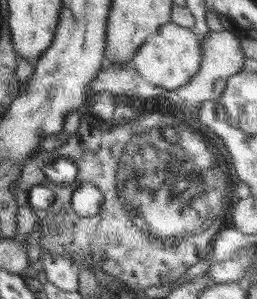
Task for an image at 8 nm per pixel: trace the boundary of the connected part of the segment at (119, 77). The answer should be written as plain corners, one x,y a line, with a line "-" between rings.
105,65
90,82
96,94
109,93
121,98
133,95
151,98
161,96
167,91
162,86
155,86
143,80
132,67
123,68

